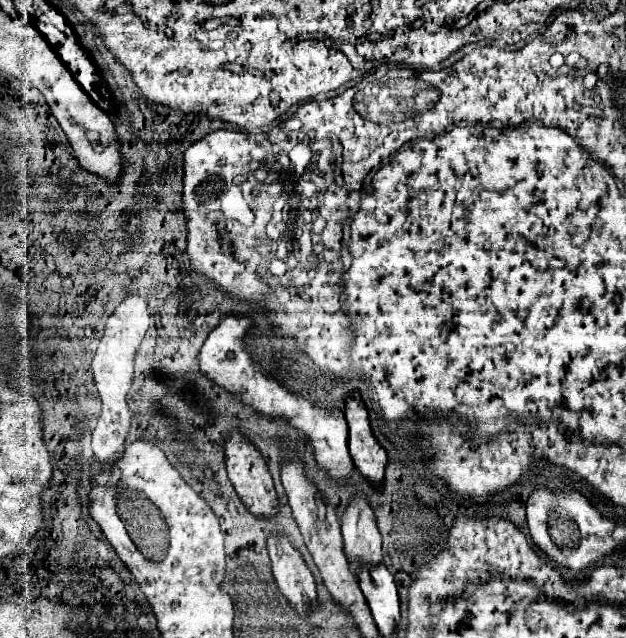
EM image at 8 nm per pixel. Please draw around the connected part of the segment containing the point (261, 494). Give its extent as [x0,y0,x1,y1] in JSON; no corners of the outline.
[225,431,277,517]

